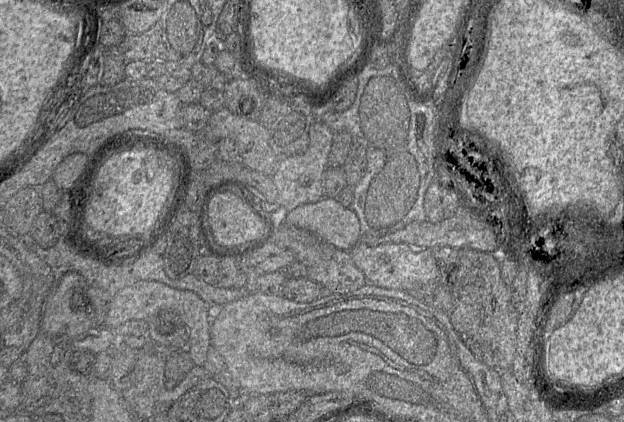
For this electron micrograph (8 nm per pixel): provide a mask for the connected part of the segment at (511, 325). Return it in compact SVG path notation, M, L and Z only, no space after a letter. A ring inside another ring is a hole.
M470 248L457 250L457 265L445 279L453 296L453 327L477 359L500 372L511 371L520 314L510 301L510 288L501 278L500 264L491 253Z

